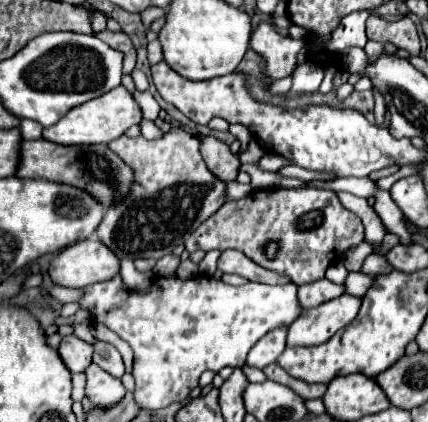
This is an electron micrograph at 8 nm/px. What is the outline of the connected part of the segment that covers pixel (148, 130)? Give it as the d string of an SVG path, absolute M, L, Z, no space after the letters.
M143 120L143 122L141 122L141 134L143 134L145 138L159 138L159 136L163 136L165 132L163 132L155 122Z

